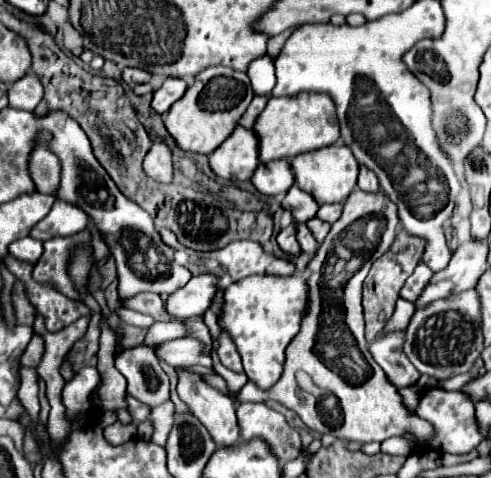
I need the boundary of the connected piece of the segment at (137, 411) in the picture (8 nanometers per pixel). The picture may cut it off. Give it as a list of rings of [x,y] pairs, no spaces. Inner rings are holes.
[[[129,395],[125,397],[125,401],[127,401],[127,411],[131,413],[131,417],[133,417],[133,421],[135,423],[141,423],[141,421],[145,421],[147,417],[149,417],[149,407],[147,405],[143,405],[143,403],[139,403],[137,399],[131,399]]]

